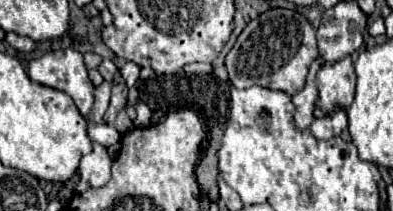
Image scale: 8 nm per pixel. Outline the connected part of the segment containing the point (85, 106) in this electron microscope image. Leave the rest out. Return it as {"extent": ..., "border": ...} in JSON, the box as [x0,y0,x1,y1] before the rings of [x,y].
{"extent":[27,49,95,117],"border":[[[59,49],[33,59],[27,67],[27,75],[39,85],[67,93],[83,117],[87,117],[91,111],[95,87],[87,77],[87,67],[79,51]]]}

